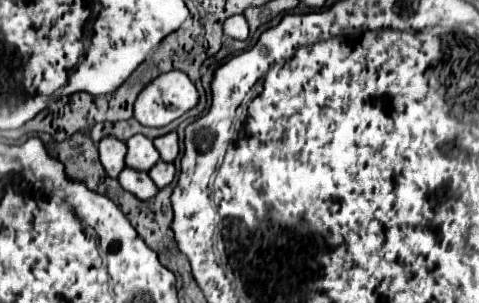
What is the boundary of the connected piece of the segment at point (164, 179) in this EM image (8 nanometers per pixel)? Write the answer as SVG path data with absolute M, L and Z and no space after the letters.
M158 162L158 164L154 164L152 168L150 168L150 172L148 172L148 176L152 178L152 182L158 186L158 188L164 188L164 186L168 186L170 182L172 182L172 178L174 178L174 164L168 164L168 162Z

